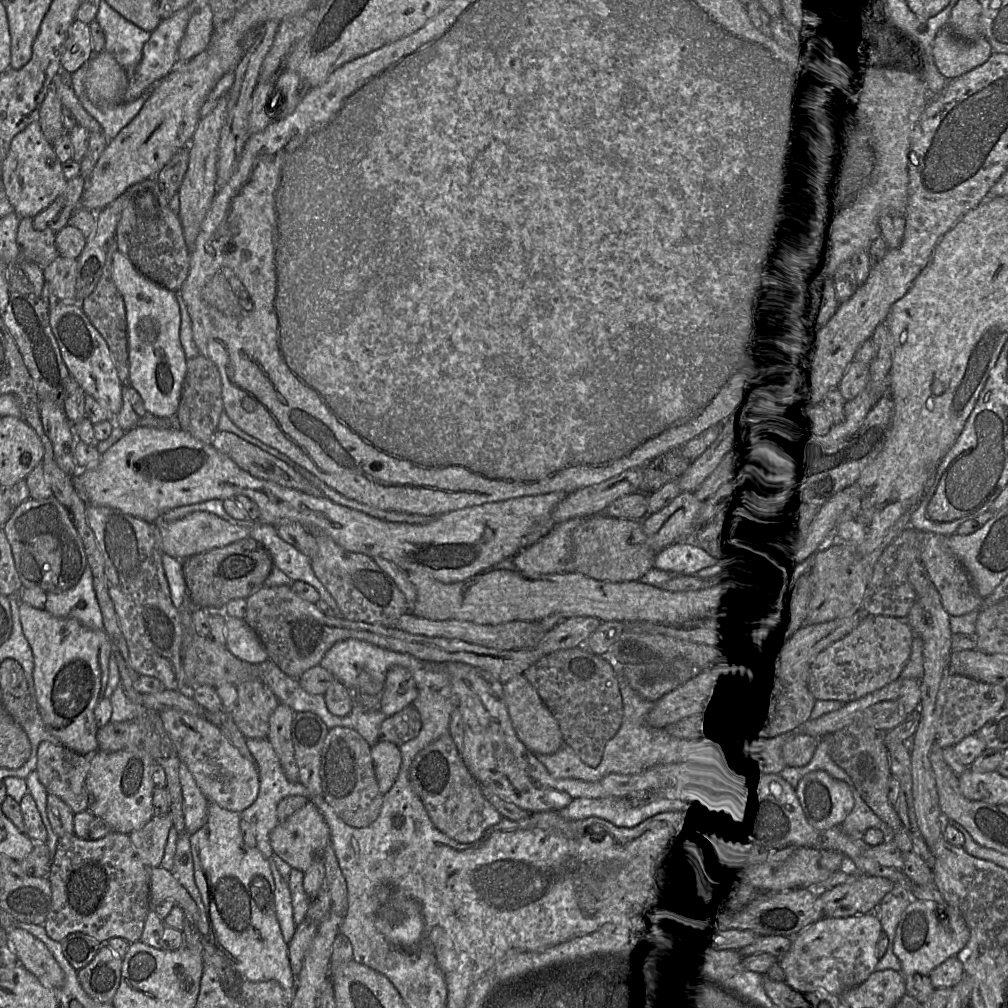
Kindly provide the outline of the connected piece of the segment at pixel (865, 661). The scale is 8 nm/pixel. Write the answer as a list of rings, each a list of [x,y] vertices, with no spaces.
[[[867,615],[850,633],[822,650],[810,666],[808,689],[816,699],[850,702],[898,679],[908,662],[915,634],[902,618]]]

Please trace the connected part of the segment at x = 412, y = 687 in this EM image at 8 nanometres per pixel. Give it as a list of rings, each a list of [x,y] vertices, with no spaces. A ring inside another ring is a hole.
[[[393,667],[387,674],[385,687],[380,695],[380,710],[387,717],[392,717],[413,706],[417,695],[418,689],[413,676],[403,667]]]

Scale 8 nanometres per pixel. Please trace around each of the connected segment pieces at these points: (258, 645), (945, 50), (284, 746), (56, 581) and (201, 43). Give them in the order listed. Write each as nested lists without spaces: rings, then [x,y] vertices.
[[[226,616],[226,648],[238,659],[261,663],[268,654],[256,632],[244,619]]]
[[[946,26],[937,32],[933,45],[935,64],[948,80],[982,65],[992,53],[992,47],[985,37],[964,40]]]
[[[280,703],[270,717],[267,739],[279,759],[286,778],[290,782],[299,782],[298,768],[291,739],[294,714],[294,711],[289,706]]]
[[[52,495],[46,499],[28,499],[15,508],[2,526],[11,545],[15,567],[24,588],[38,588],[46,593],[63,592],[74,587],[88,565],[79,533],[67,509]]]
[[[209,5],[194,13],[178,46],[179,62],[187,62],[203,52],[209,45],[213,27],[213,14]]]

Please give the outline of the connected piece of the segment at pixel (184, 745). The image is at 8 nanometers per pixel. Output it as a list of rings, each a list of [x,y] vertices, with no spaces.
[[[175,710],[159,713],[178,758],[187,766],[208,802],[240,813],[256,800],[259,793],[259,776],[256,765],[243,757],[216,726],[203,717]]]

